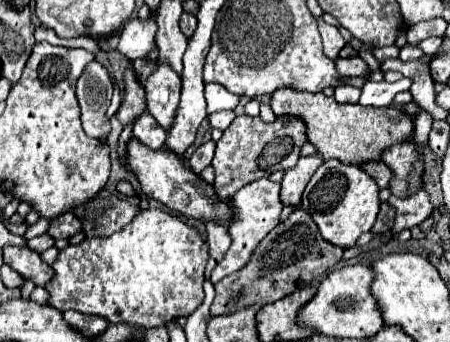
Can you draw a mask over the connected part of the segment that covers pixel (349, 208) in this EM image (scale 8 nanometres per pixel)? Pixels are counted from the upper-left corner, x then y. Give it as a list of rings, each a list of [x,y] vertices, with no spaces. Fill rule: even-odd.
[[[325,160],[319,170],[313,174],[311,182],[307,184],[301,200],[301,208],[311,214],[315,224],[319,226],[321,236],[343,248],[355,246],[357,238],[365,232],[371,232],[377,214],[379,214],[379,188],[375,180],[363,168],[355,164],[343,164],[341,160]]]

